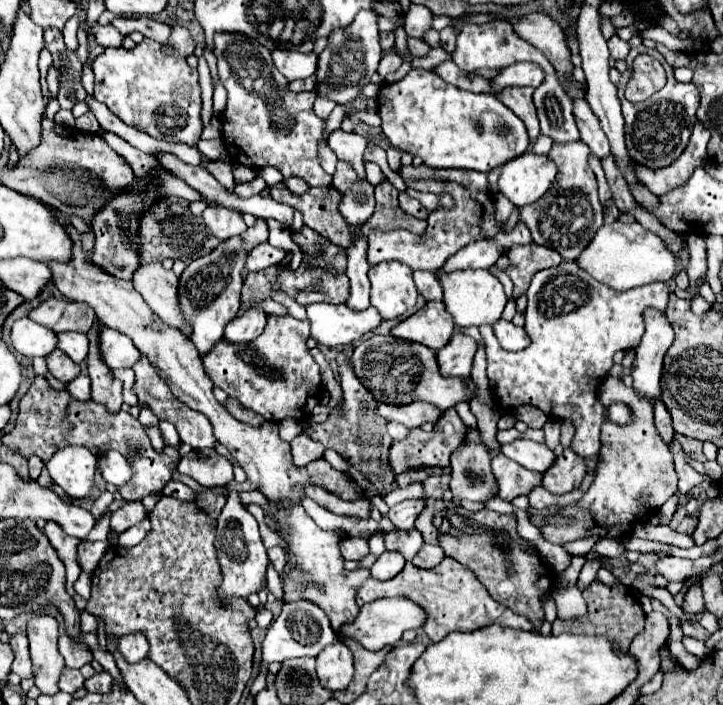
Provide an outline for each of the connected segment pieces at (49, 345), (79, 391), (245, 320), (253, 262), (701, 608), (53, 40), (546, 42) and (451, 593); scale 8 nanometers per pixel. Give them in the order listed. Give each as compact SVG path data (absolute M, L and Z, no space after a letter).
M20 318L14 322L12 332L12 346L26 358L46 356L56 348L56 334L30 318Z
M78 376L74 382L66 386L68 394L78 400L78 402L88 402L90 400L90 378L88 376Z
M248 308L246 312L240 312L224 330L224 338L232 344L248 344L250 340L256 340L256 336L262 334L266 326L266 312L260 308Z
M262 242L258 244L258 248L252 248L248 252L248 258L246 258L246 270L262 270L262 268L268 268L272 264L278 264L282 258L286 256L284 250L280 248L274 248L270 246L268 242Z
M698 582L690 584L686 596L684 596L684 604L682 604L682 612L692 616L692 614L704 614L706 612L706 606L704 606L704 600L702 600L702 588Z
M46 28L44 30L44 42L46 42L46 48L52 52L58 52L58 48L64 48L64 40L62 40L62 32L58 28Z
M532 12L520 18L520 22L512 26L518 32L518 36L522 36L524 40L528 40L530 44L534 44L546 54L546 58L552 62L556 72L564 74L566 82L572 82L572 72L574 72L574 66L570 60L572 54L566 46L562 26L550 14Z
M444 558L442 564L438 564L436 568L430 568L430 570L422 570L422 568L416 568L412 562L406 562L404 570L386 582L376 582L376 580L368 578L362 584L362 588L358 590L356 602L358 602L358 606L362 606L366 602L374 602L374 600L386 598L386 596L408 598L414 604L418 604L422 610L426 610L424 632L428 634L428 638L432 642L440 642L444 636L448 636L450 632L456 632L456 630L470 632L470 630L478 630L478 628L490 626L490 624L502 624L502 626L510 626L510 628L518 628L518 630L532 628L532 624L524 616L512 614L506 606L494 602L494 598L488 594L484 584L474 576L474 572L470 572L466 566L462 566L450 558Z

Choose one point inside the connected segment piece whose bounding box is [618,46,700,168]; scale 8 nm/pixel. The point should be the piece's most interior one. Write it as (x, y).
(657, 130)

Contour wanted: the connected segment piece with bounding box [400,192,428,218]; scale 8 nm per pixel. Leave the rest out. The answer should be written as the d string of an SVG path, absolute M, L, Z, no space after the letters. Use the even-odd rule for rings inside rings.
M406 192L400 194L400 208L402 208L406 214L416 216L416 218L426 218L426 216L428 216L428 212L422 208L422 204L420 204L418 200L410 198Z

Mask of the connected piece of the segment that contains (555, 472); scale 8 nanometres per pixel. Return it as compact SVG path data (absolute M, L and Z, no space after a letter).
M570 448L564 450L562 456L556 458L554 468L544 472L542 486L552 494L568 494L576 490L586 476L586 462L576 456Z

